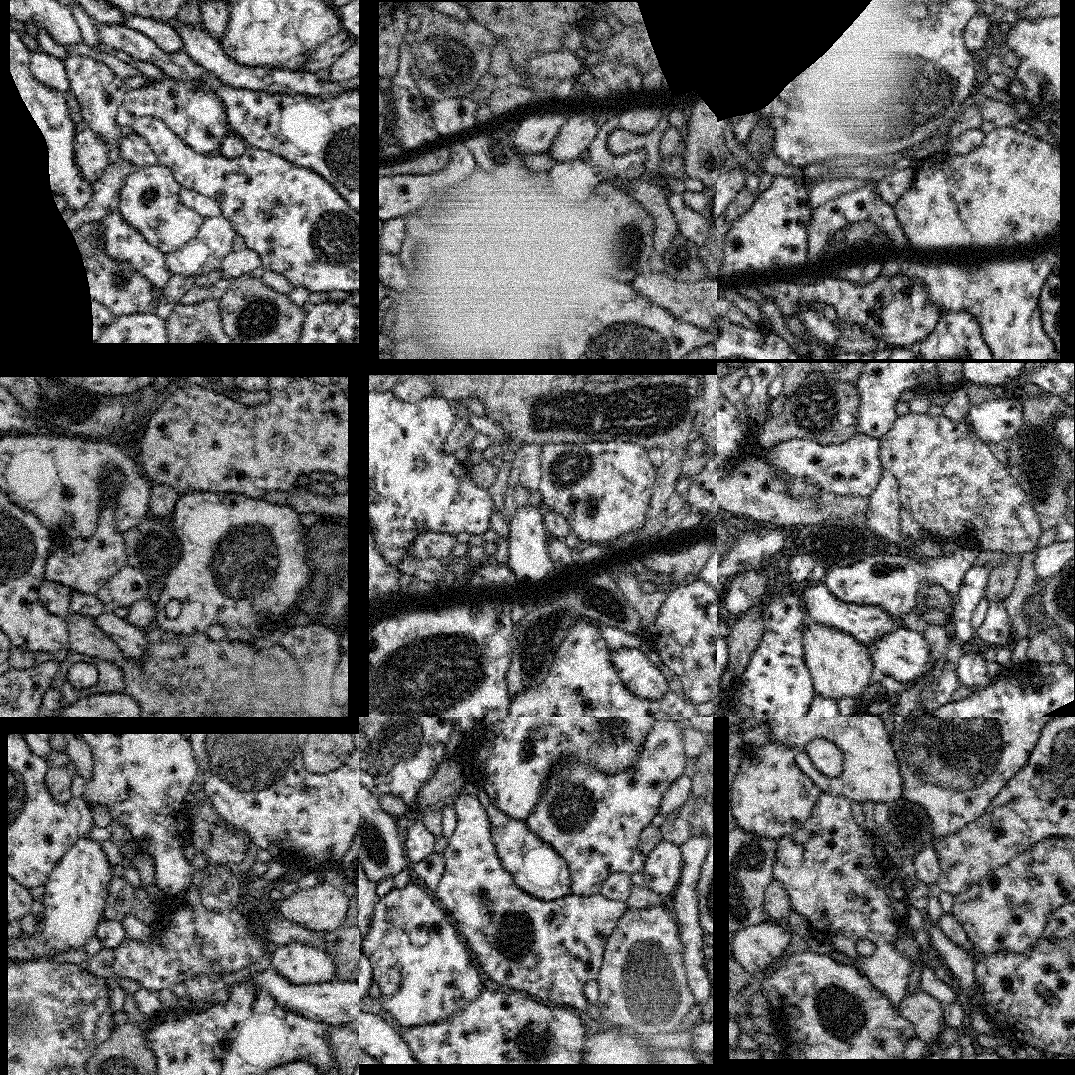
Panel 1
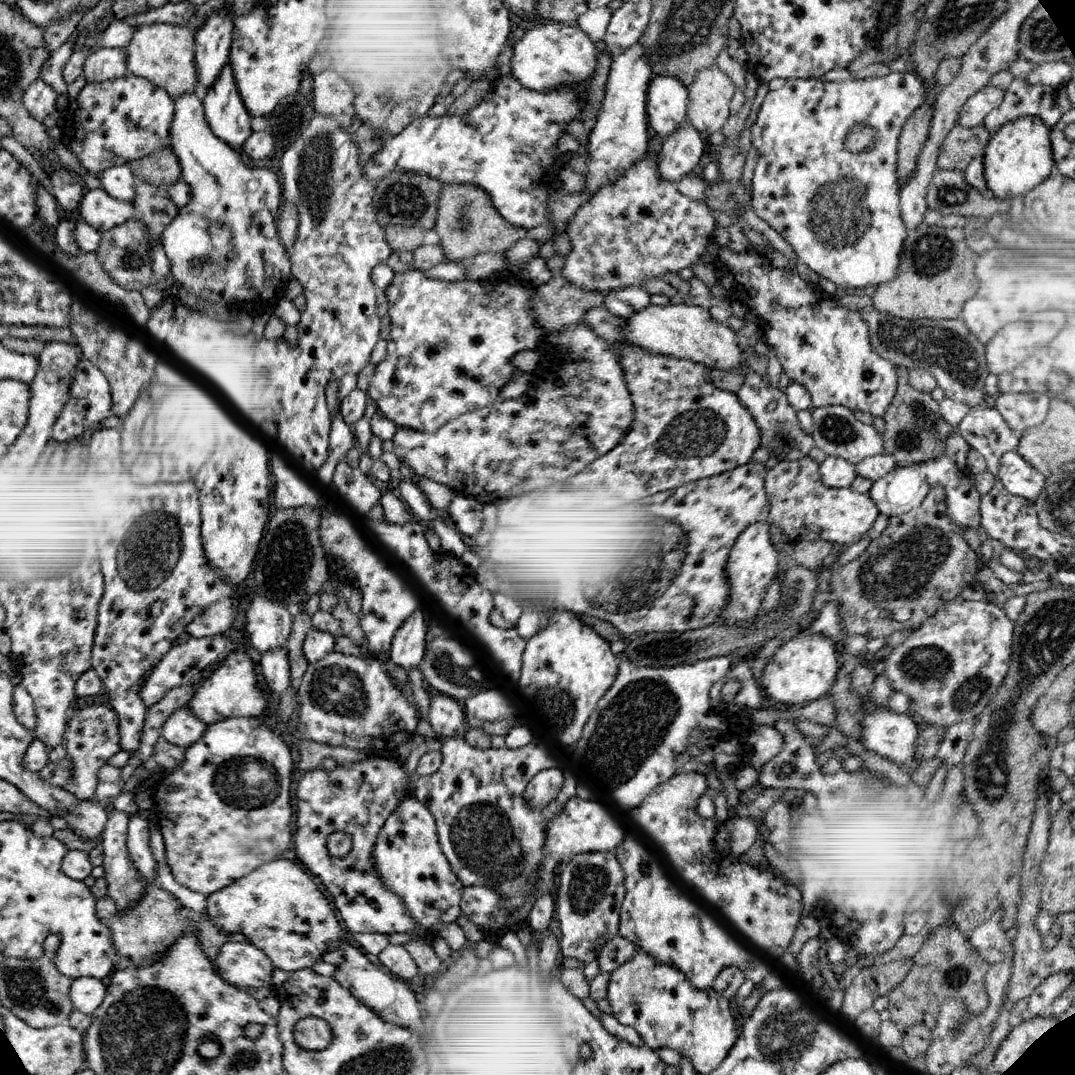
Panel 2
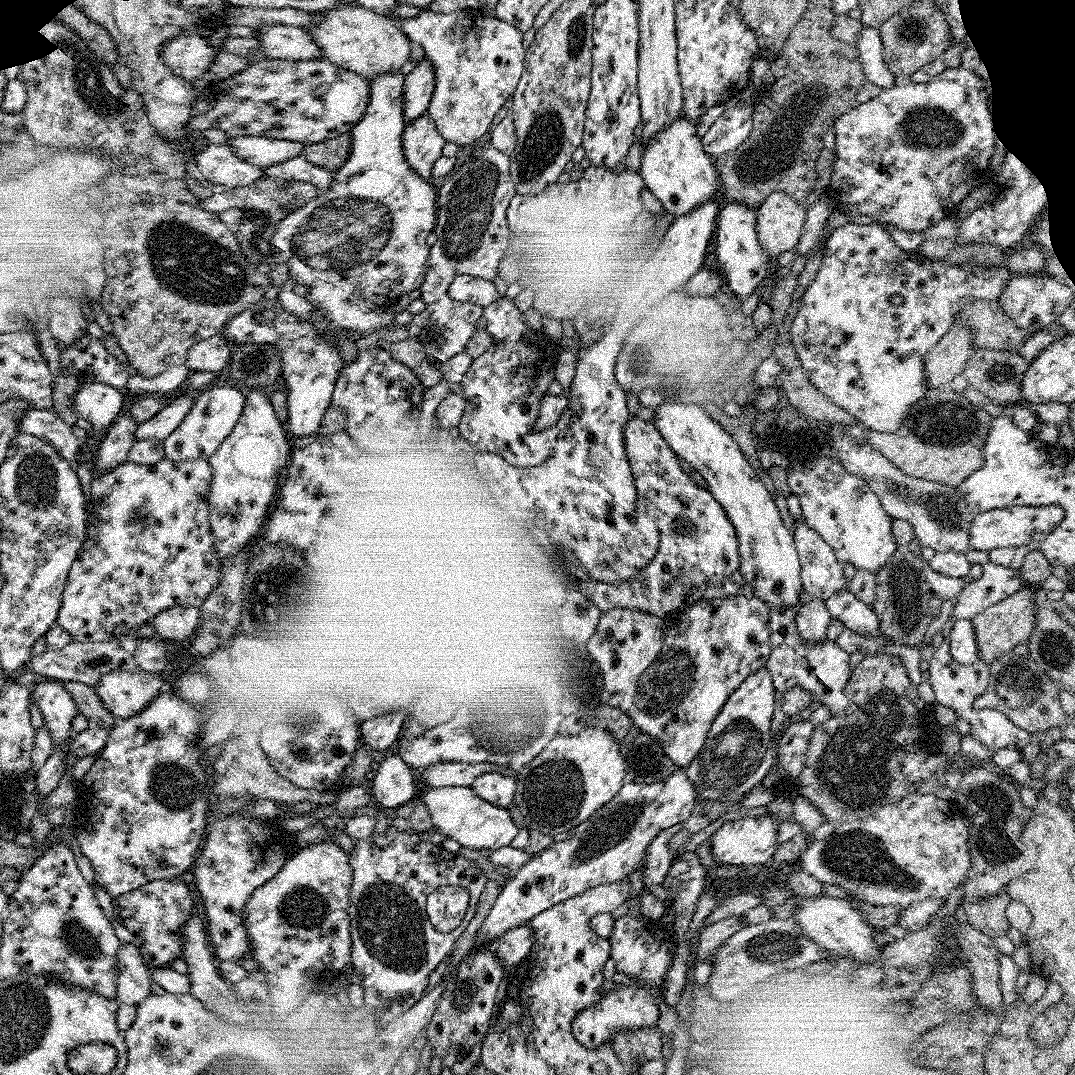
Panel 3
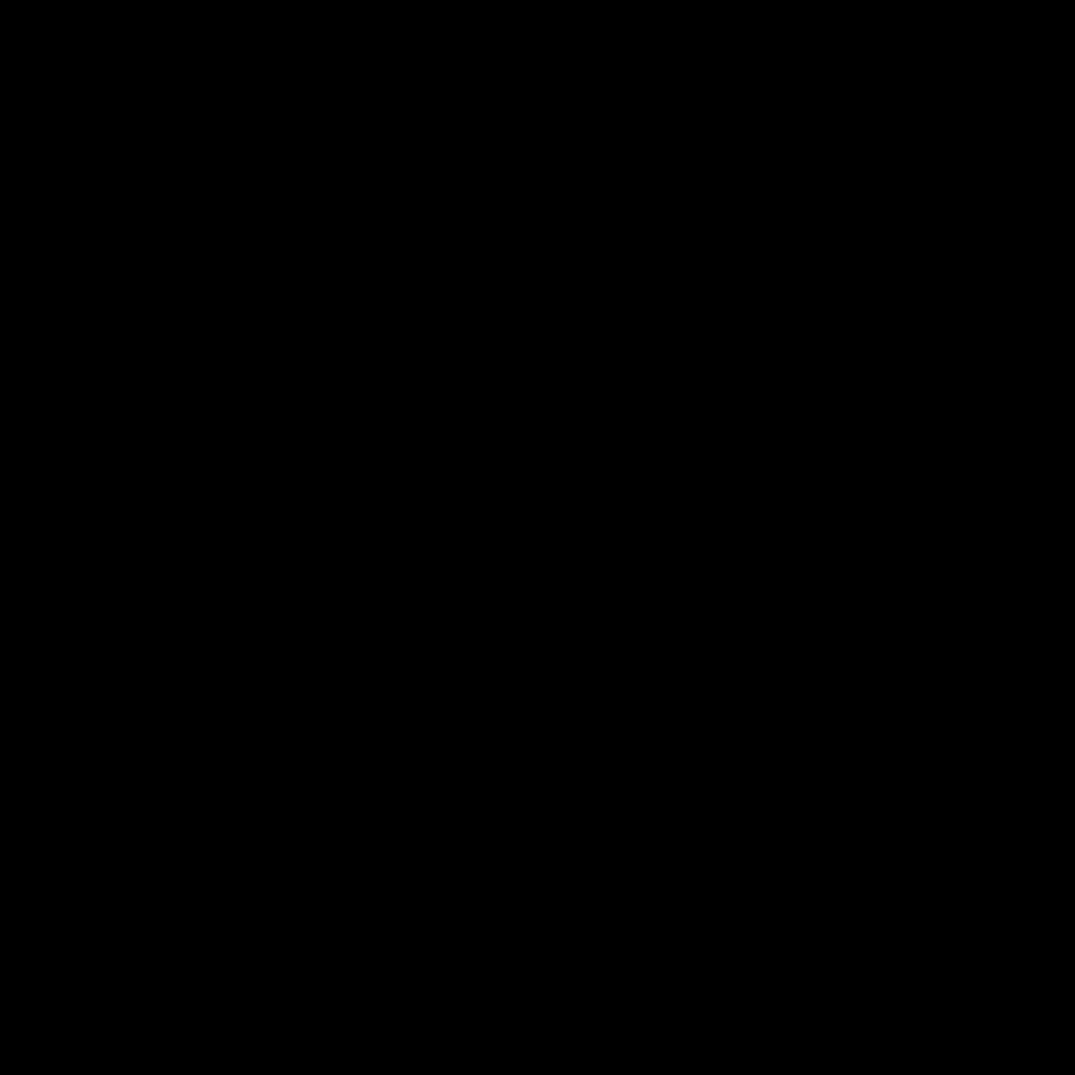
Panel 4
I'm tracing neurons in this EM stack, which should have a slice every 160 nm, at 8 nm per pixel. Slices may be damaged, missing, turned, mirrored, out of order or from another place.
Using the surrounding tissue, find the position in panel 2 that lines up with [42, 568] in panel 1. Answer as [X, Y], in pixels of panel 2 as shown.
[159, 492]

